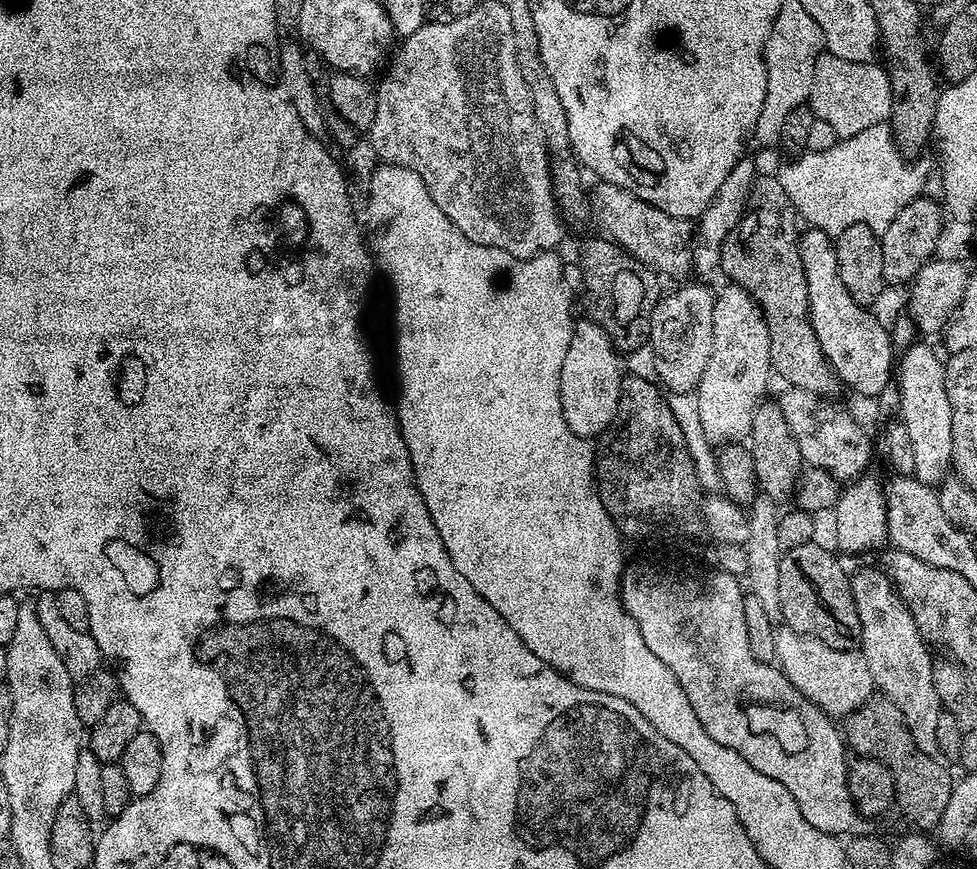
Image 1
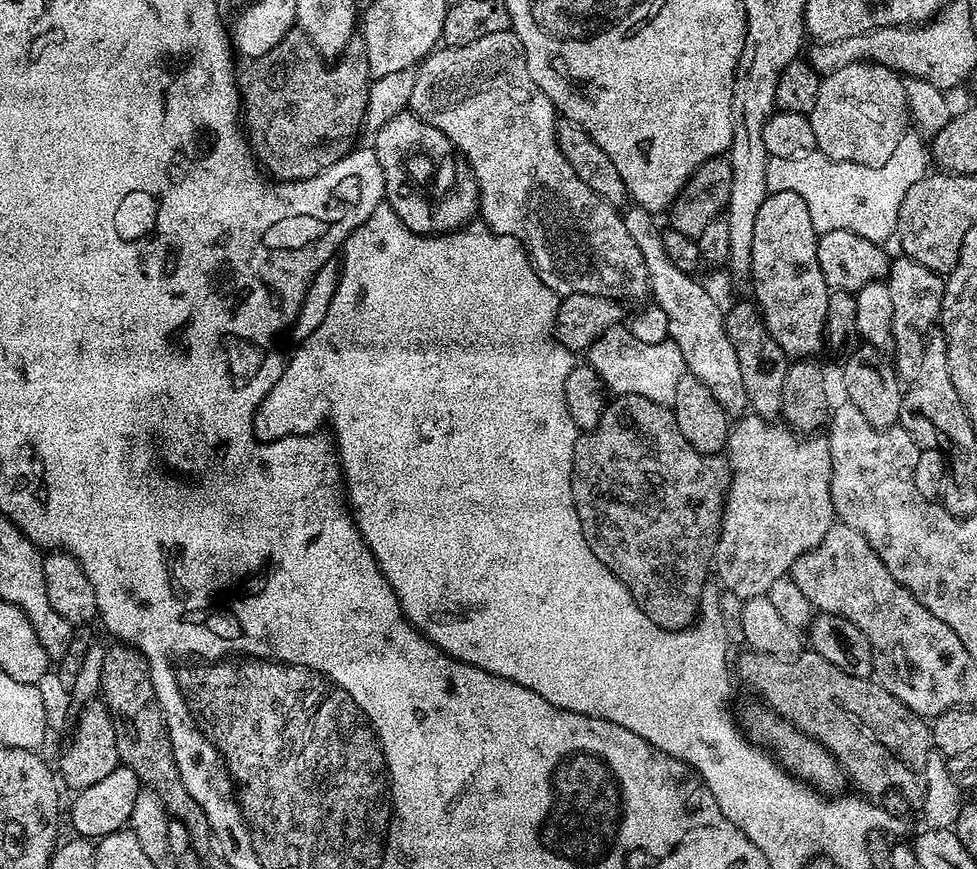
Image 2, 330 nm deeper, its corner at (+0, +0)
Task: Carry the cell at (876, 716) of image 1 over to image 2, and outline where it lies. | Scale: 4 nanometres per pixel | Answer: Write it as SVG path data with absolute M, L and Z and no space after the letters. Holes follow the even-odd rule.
M744 650L740 656L740 676L768 699L766 704L771 711L790 721L807 736L814 737L844 769L845 777L851 787L853 784L857 788L857 793L881 794L898 790L910 802L923 801L926 794L926 762L933 747L929 721L894 698L894 694L890 694L875 679L846 674L846 670L838 670L834 662L826 662L826 658L811 650L801 651L791 658Z

